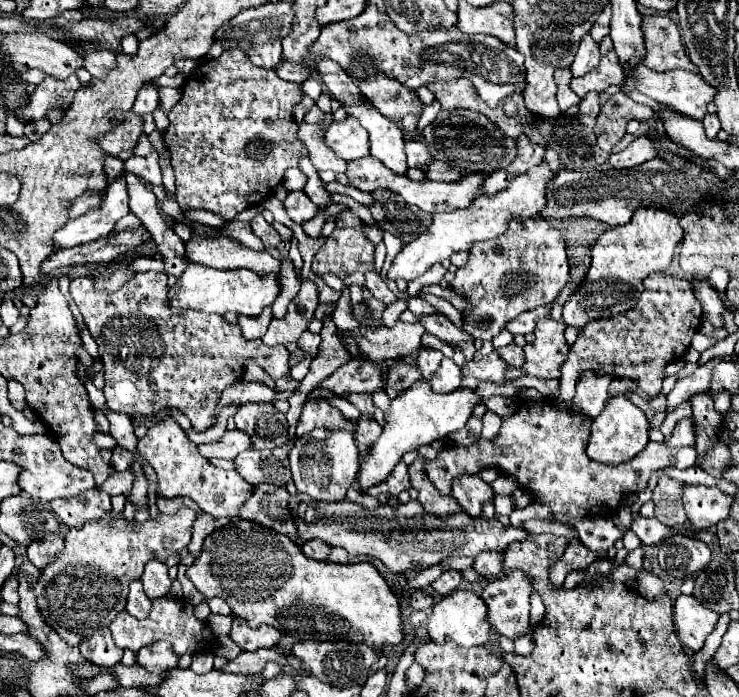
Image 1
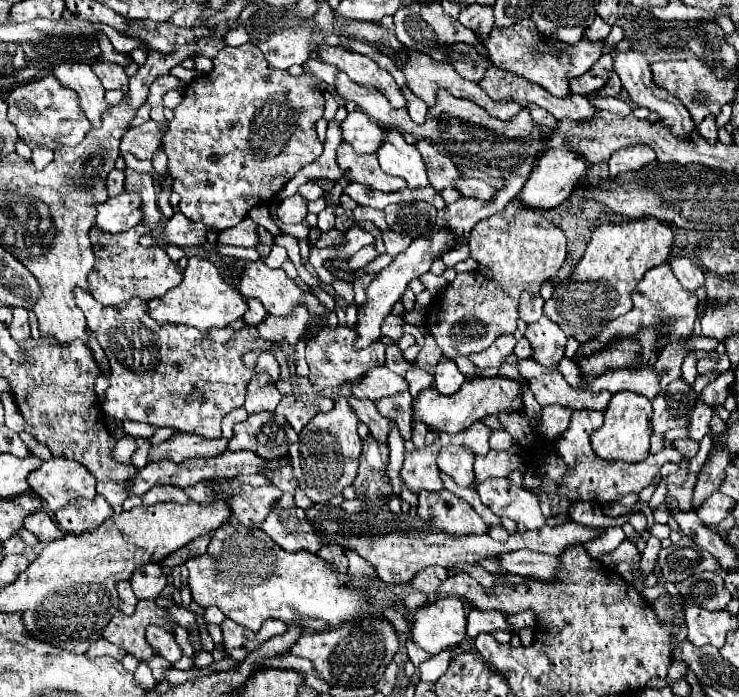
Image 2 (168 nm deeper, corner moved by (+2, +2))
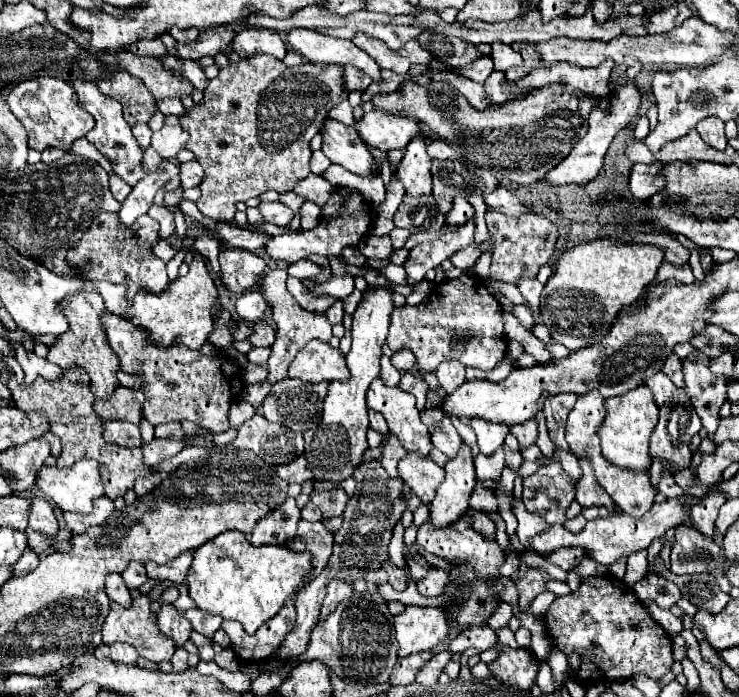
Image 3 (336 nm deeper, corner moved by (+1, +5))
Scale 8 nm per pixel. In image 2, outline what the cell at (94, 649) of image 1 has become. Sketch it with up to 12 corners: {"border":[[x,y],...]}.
{"border":[[99,637],[85,653],[87,657],[109,655],[121,659],[125,653],[117,645]]}

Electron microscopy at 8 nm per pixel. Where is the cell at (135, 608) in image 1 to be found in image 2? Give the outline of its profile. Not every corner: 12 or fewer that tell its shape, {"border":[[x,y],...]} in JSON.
{"border":[[119,581],[119,609],[135,613],[137,597],[129,581]]}

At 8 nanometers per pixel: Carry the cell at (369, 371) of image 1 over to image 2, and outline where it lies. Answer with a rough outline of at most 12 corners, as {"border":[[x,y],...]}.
{"border":[[387,365],[371,369],[351,385],[357,399],[377,401],[407,389]]}

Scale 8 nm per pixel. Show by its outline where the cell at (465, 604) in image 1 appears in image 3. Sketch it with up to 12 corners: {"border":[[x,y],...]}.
{"border":[[406,606],[394,616],[398,658],[442,644],[442,608]]}

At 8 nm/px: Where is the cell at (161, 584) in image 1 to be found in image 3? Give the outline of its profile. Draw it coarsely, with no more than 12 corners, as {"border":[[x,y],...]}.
{"border":[[130,562],[124,570],[124,584],[140,588],[148,578],[142,562]]}

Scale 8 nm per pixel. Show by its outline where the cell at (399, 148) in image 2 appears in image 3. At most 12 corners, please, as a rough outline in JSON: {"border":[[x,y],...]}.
{"border":[[414,138],[398,164],[408,196],[432,194],[432,160]]}

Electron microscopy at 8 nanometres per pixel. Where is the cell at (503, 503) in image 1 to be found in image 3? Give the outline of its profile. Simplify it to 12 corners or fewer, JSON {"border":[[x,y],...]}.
{"border":[[504,452],[478,454],[478,478],[498,478],[504,468]]}

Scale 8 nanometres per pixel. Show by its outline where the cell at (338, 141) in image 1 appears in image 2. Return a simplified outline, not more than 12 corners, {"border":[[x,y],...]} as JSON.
{"border":[[361,111],[339,123],[359,155],[375,153],[383,129]]}

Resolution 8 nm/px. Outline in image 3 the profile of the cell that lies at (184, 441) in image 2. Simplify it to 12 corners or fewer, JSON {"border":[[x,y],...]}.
{"border":[[160,440],[142,444],[146,466],[176,456],[184,440]]}

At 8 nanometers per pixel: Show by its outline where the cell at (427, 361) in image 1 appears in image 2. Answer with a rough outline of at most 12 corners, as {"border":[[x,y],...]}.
{"border":[[407,371],[405,381],[409,393],[415,397],[419,389],[433,385],[427,371]]}

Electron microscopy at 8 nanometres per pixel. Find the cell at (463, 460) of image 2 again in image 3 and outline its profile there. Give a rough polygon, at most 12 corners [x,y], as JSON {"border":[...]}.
{"border":[[448,416],[432,432],[432,444],[448,458],[460,450],[462,438]]}

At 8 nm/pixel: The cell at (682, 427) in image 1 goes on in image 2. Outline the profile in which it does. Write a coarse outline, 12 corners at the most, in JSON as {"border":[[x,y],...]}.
{"border":[[695,405],[687,425],[689,439],[709,433],[713,407]]}

